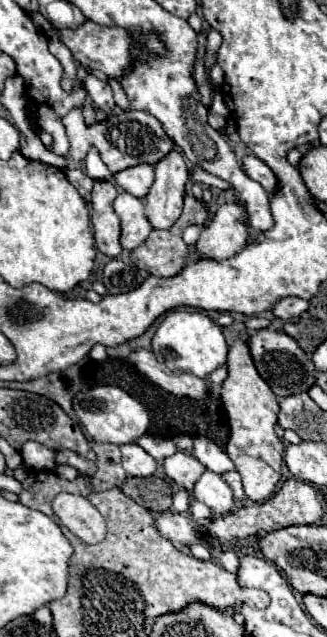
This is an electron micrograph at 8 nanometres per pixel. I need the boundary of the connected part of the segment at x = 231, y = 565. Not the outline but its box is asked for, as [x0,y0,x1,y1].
[219,550,239,574]

